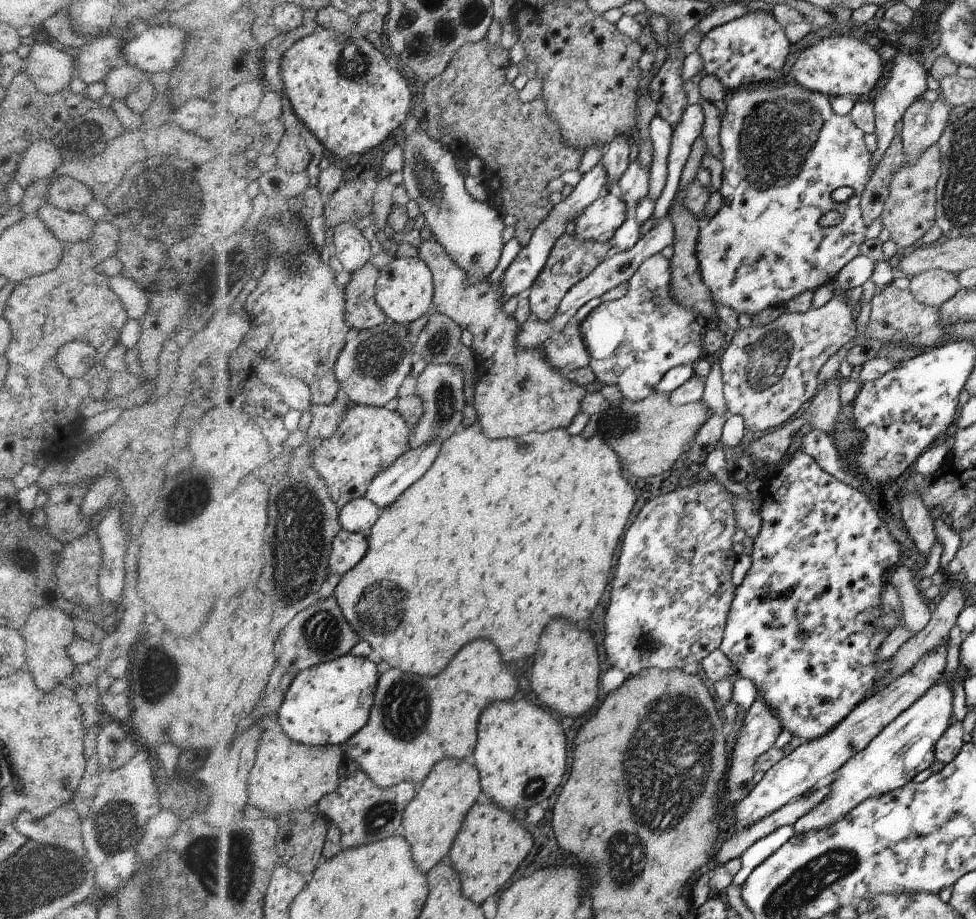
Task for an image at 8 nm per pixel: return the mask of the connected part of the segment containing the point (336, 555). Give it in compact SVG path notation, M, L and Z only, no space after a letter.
M344 529L335 541L331 559L332 574L344 576L351 572L368 554L370 535Z

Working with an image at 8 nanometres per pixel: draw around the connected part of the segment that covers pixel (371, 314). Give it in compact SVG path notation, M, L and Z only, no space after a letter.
M370 260L364 268L349 276L348 324L354 329L366 330L382 326L390 320L389 315L380 307L377 300L377 285L382 269Z

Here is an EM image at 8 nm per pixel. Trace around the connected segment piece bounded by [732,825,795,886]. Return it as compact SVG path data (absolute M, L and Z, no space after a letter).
M786 825L768 834L768 836L762 838L759 842L752 844L752 846L740 856L742 868L740 868L738 874L734 876L732 885L742 885L746 881L746 878L754 871L754 868L757 868L766 858L772 856L772 854L774 854L780 846L786 844L794 834L795 829L793 826Z

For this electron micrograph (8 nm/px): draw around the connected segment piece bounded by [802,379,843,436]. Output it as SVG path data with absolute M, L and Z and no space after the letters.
M837 379L824 384L822 392L814 396L814 400L803 413L803 420L809 422L813 429L818 429L832 436L842 409L840 388Z

